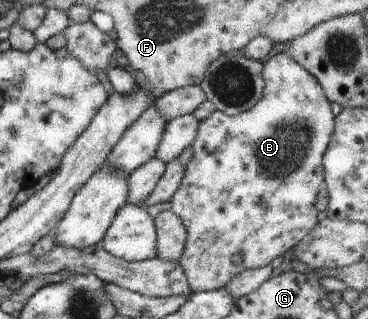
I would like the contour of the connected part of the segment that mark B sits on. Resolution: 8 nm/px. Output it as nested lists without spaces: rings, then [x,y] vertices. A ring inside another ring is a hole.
[[[289,52],[279,53],[269,60],[262,62],[262,76],[264,80],[263,96],[255,106],[251,106],[247,112],[237,114],[237,116],[227,116],[223,112],[215,111],[209,115],[207,120],[199,123],[196,139],[193,141],[193,156],[185,167],[185,176],[178,185],[177,192],[171,197],[170,211],[181,219],[188,232],[187,242],[185,242],[185,250],[183,256],[179,260],[181,268],[187,277],[189,288],[192,292],[219,290],[229,284],[229,280],[236,274],[245,269],[263,268],[271,265],[271,262],[283,256],[287,251],[293,250],[317,226],[319,222],[318,210],[315,208],[315,201],[319,188],[324,184],[323,155],[331,142],[334,131],[334,116],[331,113],[331,104],[321,85],[314,76],[305,70],[301,64],[295,62]],[[235,254],[241,254],[242,262],[235,265],[232,257]]]

